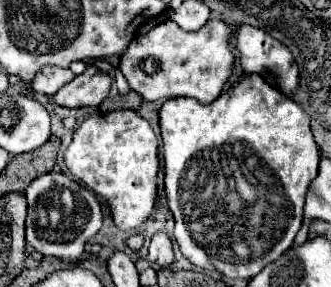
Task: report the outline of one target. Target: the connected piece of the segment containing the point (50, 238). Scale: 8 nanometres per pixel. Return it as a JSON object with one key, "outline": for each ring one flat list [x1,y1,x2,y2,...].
{"outline":[[49,172,37,176,25,190,29,214,27,214,27,244,43,256,57,256,63,260,79,260,83,246,93,238,103,224,103,214,97,198,89,188,71,180,67,174]]}

